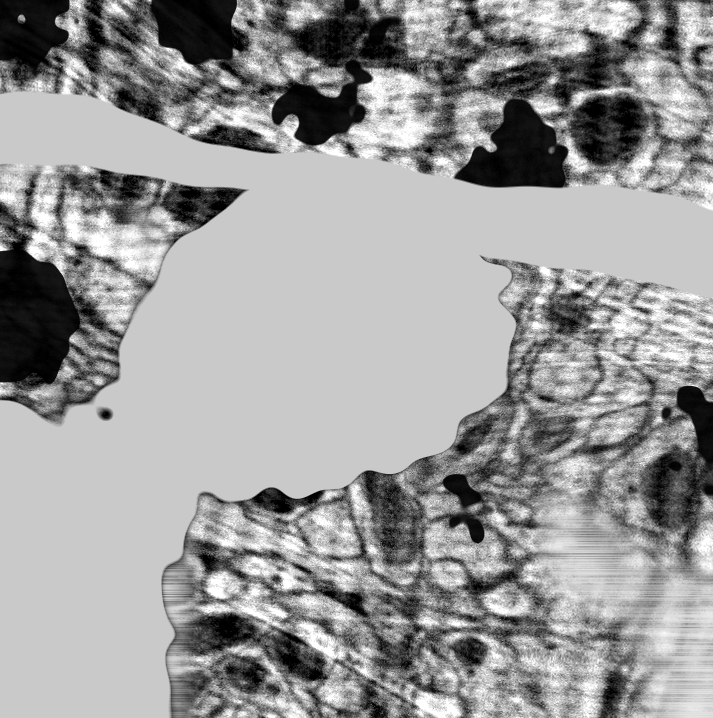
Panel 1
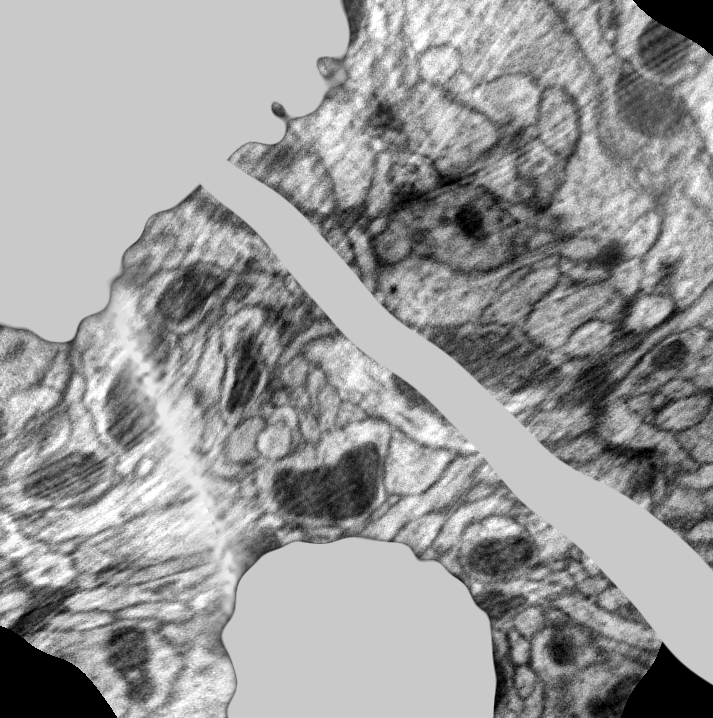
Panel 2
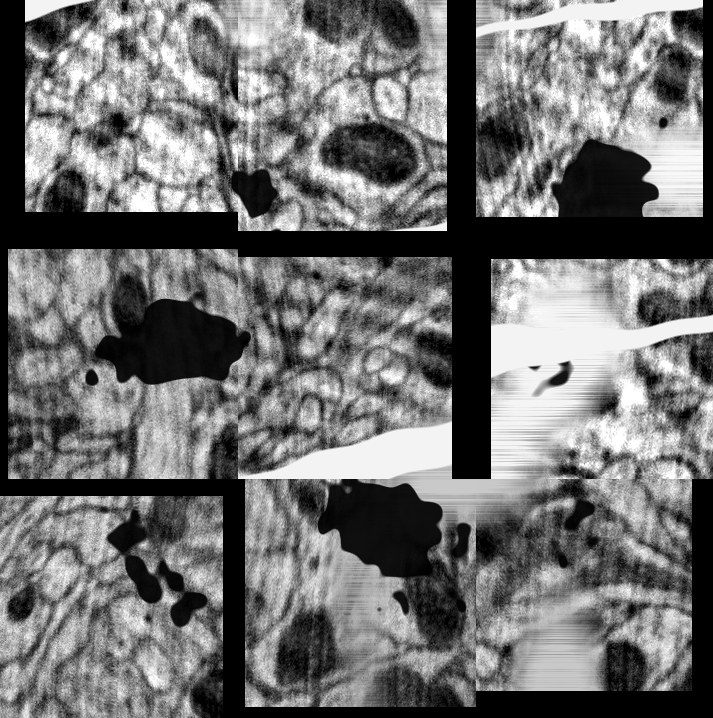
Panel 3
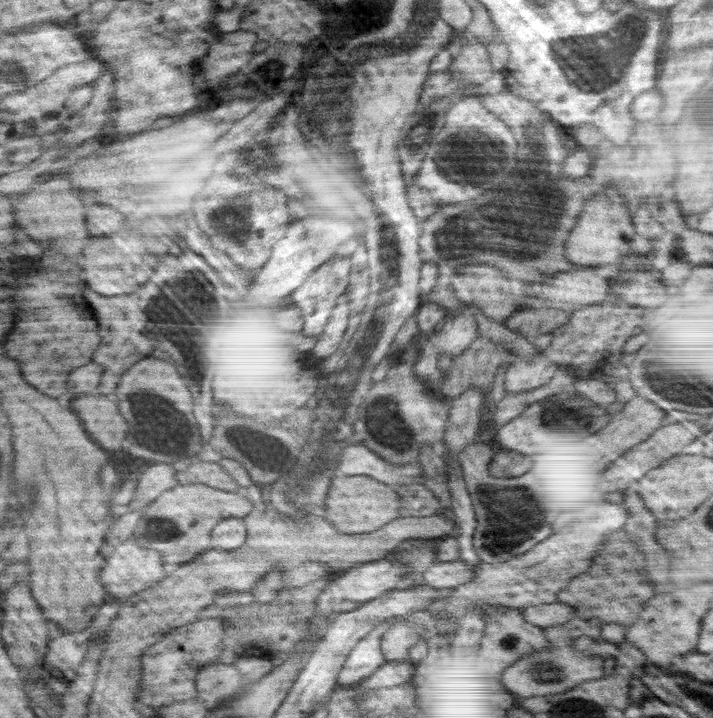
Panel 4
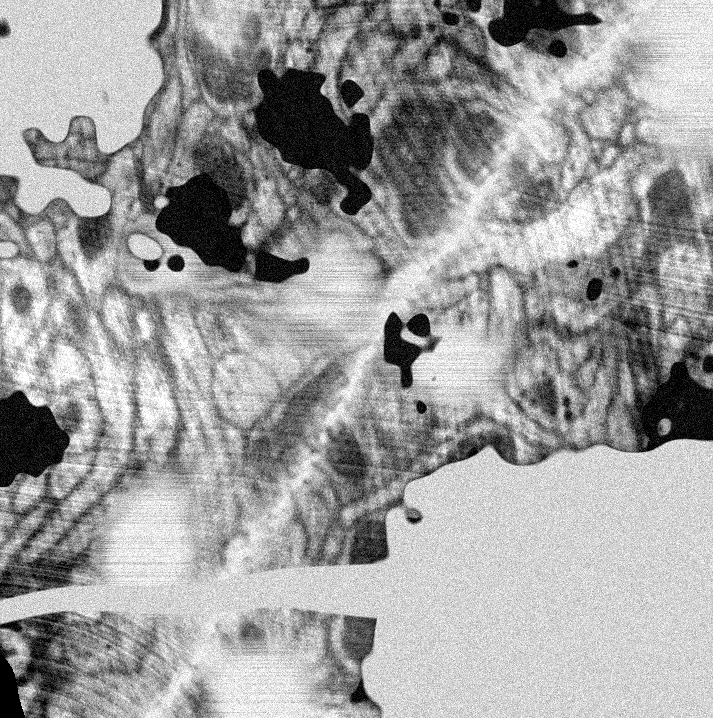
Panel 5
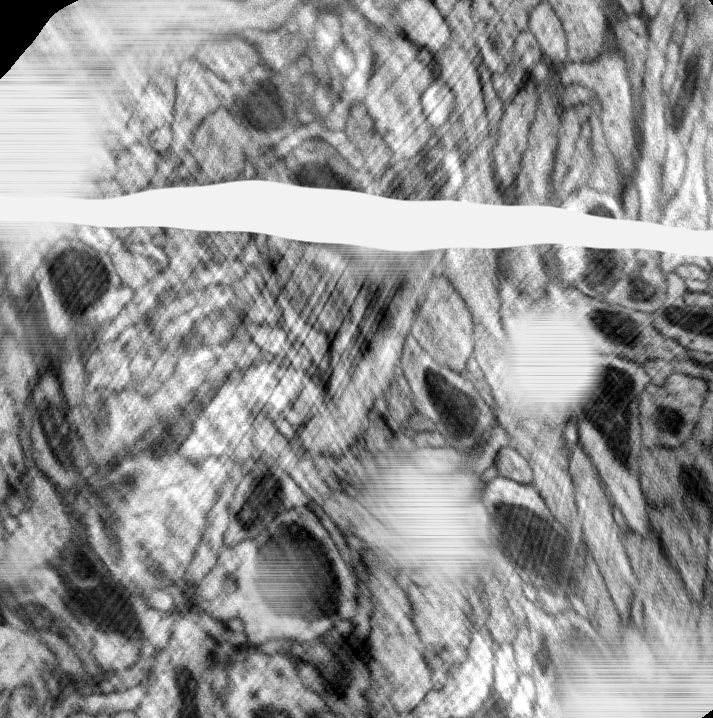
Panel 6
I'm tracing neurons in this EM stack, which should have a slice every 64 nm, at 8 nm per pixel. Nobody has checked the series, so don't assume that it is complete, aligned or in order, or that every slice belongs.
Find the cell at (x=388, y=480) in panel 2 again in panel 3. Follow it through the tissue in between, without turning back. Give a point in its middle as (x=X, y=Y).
(x=441, y=99)

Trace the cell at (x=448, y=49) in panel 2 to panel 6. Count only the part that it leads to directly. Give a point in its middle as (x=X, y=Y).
(x=136, y=167)

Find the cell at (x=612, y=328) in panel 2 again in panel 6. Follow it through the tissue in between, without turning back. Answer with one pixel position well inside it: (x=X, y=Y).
(x=437, y=100)

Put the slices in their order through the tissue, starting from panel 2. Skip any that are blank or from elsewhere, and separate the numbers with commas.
2, 1, 6, 5, 4, 3

